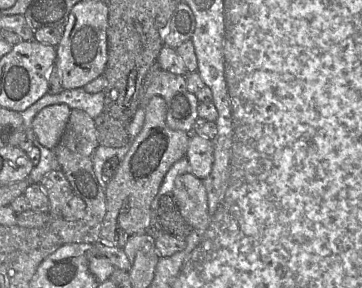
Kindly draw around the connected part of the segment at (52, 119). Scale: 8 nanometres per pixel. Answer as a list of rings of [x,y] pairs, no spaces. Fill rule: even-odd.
[[[52,104],[40,110],[32,121],[37,140],[48,149],[54,149],[66,129],[72,108],[67,104]]]

